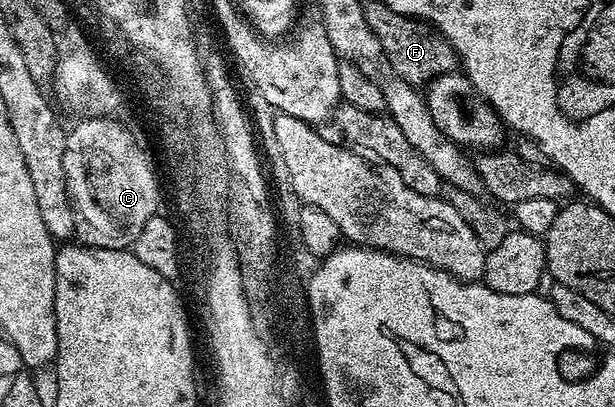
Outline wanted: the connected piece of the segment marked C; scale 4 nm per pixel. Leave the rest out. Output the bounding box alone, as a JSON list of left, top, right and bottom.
[62,115,162,249]

